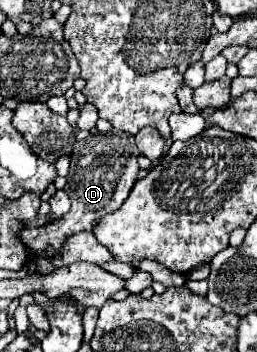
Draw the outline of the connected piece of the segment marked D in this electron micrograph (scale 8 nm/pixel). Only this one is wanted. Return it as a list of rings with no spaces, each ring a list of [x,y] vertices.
[[[115,128],[105,134],[99,130],[91,130],[87,138],[77,140],[71,152],[71,170],[67,174],[67,186],[65,186],[65,192],[71,198],[71,210],[53,224],[39,228],[25,228],[21,240],[27,242],[31,250],[45,252],[49,248],[59,250],[63,242],[75,232],[93,230],[99,218],[115,212],[127,200],[139,172],[137,156],[139,148],[133,136],[129,136],[127,132],[119,132]]]

